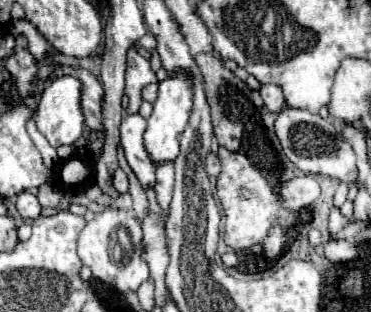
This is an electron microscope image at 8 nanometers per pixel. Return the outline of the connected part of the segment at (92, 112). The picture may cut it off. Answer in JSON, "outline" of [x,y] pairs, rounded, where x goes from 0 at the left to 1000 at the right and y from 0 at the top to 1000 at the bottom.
{"outline":[[[148,208],[143,234],[132,240],[127,260],[143,260],[154,247],[191,240],[218,260],[218,356],[229,375],[229,401],[251,420],[278,420],[272,413],[272,311],[278,311],[278,272],[267,266],[261,247],[251,247],[235,221],[202,221],[181,208]]]}

